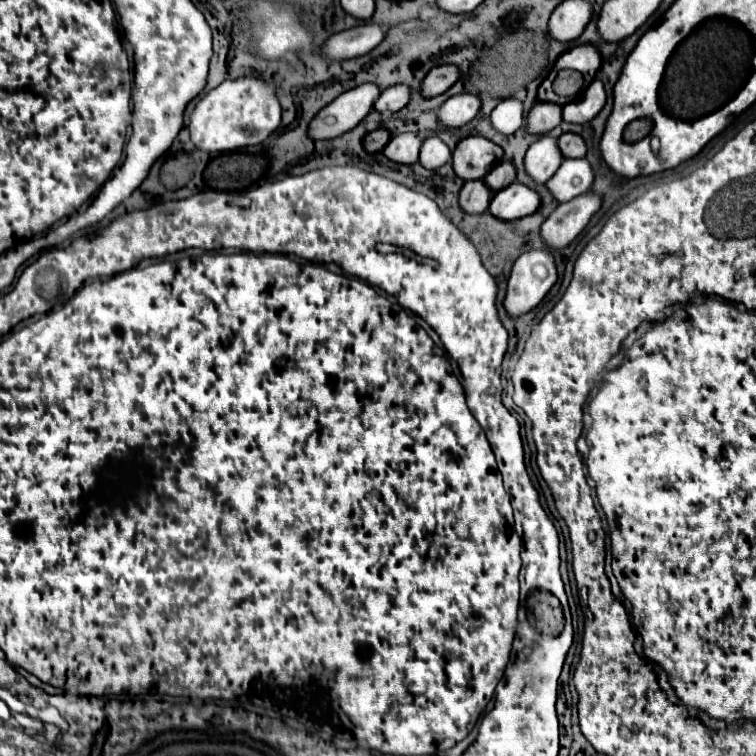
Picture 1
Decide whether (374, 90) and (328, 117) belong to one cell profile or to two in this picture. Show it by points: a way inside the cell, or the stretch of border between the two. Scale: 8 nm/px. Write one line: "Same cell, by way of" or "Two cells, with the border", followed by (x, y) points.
Same cell, by way of (328, 116)

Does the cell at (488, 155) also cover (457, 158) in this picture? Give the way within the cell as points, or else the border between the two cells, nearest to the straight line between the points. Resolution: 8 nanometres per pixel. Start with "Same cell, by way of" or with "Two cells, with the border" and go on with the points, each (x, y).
Same cell, by way of (476, 154)

